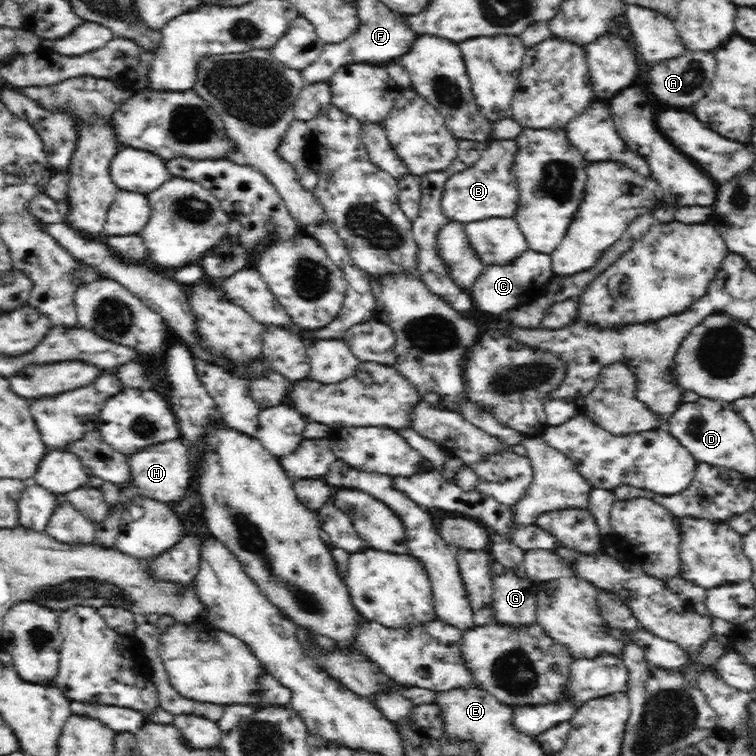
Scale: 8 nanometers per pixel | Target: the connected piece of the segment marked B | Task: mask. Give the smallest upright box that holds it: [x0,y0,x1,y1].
[441,138,520,223]

